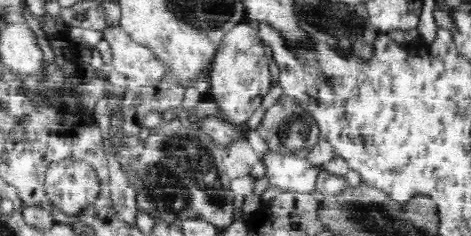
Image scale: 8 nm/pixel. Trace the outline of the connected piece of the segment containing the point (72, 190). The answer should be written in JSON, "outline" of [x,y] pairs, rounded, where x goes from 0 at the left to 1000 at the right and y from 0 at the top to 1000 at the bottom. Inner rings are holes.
{"outline":[[[144,678],[110,703],[91,775],[98,843],[140,915],[174,907],[210,831],[204,729],[178,686]]]}

